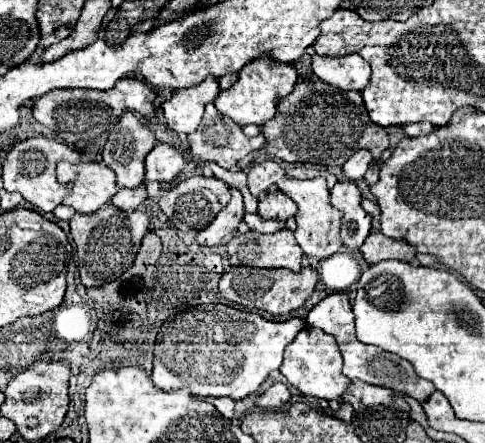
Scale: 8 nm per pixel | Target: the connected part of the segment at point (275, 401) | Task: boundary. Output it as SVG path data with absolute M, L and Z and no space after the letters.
M273 383L263 395L257 397L255 405L261 409L279 409L289 401L289 389L283 383Z

